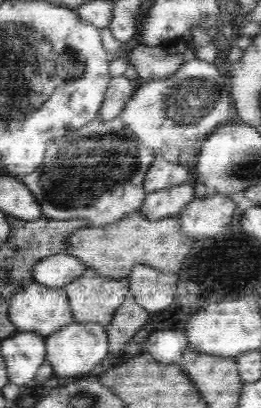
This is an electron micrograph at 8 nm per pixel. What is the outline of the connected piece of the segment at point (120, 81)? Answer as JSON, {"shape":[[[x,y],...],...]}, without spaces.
{"shape":[[[123,75],[112,77],[108,85],[108,91],[106,91],[105,101],[100,107],[97,118],[99,120],[118,118],[129,99],[140,89],[142,83],[141,79],[132,81]]]}

